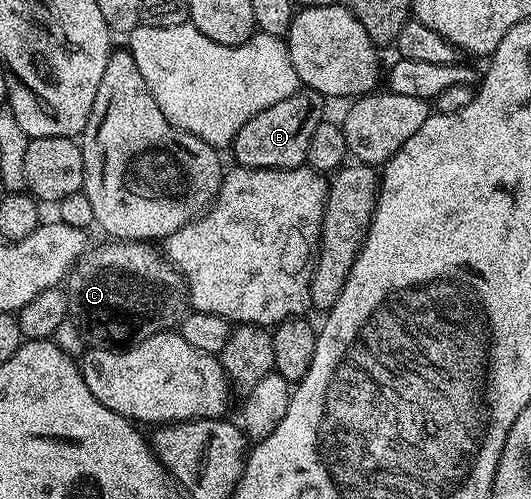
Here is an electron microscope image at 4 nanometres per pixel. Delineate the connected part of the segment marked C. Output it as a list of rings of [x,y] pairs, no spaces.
[[[109,241],[106,247],[82,255],[69,272],[69,314],[89,347],[132,347],[155,333],[174,330],[185,318],[190,310],[189,289],[185,286],[185,279],[162,252],[153,247],[156,246],[145,241]]]

